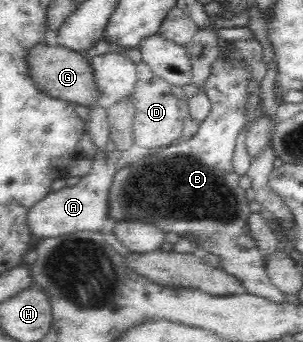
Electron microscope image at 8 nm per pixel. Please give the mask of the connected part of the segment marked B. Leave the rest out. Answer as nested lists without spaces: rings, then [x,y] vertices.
[[[221,58],[216,60],[210,78],[206,80],[206,93],[212,102],[212,110],[196,130],[177,143],[155,149],[136,162],[128,163],[115,171],[106,195],[105,220],[120,222],[142,222],[150,224],[160,232],[178,234],[191,242],[195,253],[216,254],[220,259],[220,267],[230,274],[242,279],[246,292],[258,294],[275,302],[284,300],[285,294],[268,278],[263,267],[263,253],[250,228],[250,201],[244,195],[244,189],[238,185],[238,175],[232,165],[232,154],[236,146],[236,138],[243,128],[244,113],[241,105],[244,99],[244,87],[248,71],[239,64],[229,66],[223,64]]]

